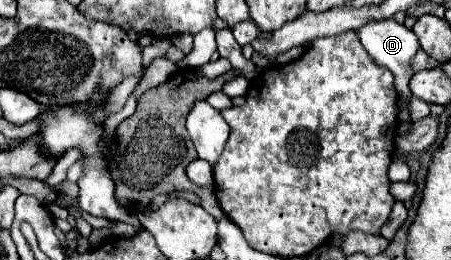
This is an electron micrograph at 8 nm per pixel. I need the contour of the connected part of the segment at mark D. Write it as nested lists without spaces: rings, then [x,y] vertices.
[[[387,18],[387,20],[373,20],[373,22],[367,22],[365,26],[361,26],[357,30],[357,36],[361,40],[361,44],[365,46],[365,50],[371,54],[371,58],[375,58],[377,64],[381,66],[387,66],[393,76],[395,76],[395,90],[397,90],[397,104],[399,104],[399,122],[405,124],[405,122],[411,122],[411,116],[409,116],[409,98],[411,98],[411,90],[409,90],[409,80],[413,76],[411,68],[409,68],[409,62],[411,58],[415,56],[415,52],[419,50],[419,42],[417,42],[417,36],[413,30],[409,30],[407,26],[395,22],[393,18]]]

